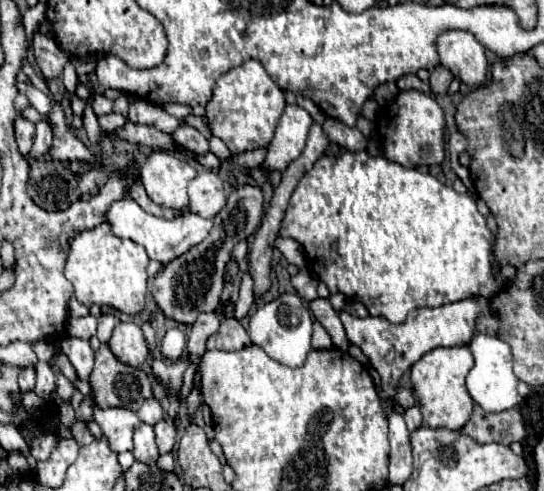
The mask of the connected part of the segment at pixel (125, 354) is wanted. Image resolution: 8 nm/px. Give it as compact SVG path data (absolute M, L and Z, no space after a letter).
M119 323L109 339L113 355L131 367L141 367L149 357L149 347L143 337L143 331L135 323Z

